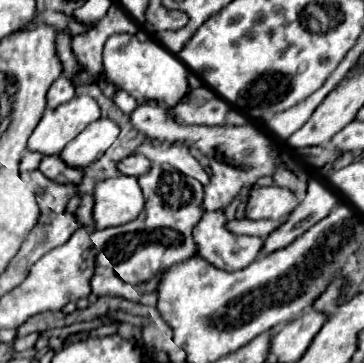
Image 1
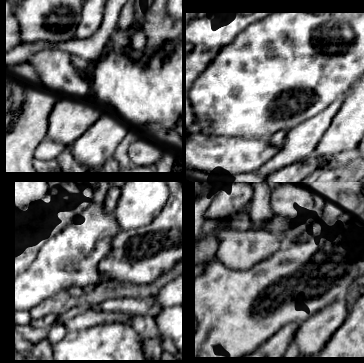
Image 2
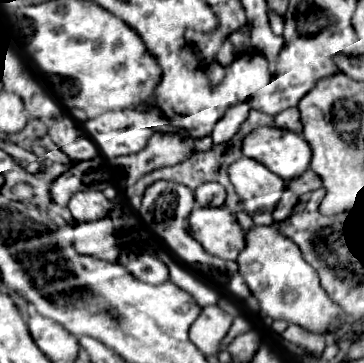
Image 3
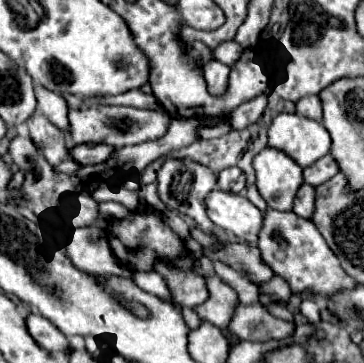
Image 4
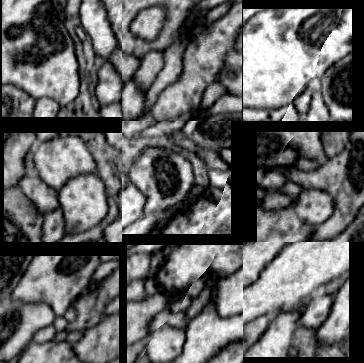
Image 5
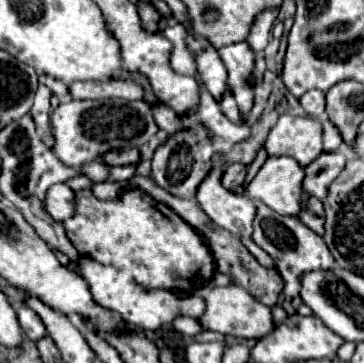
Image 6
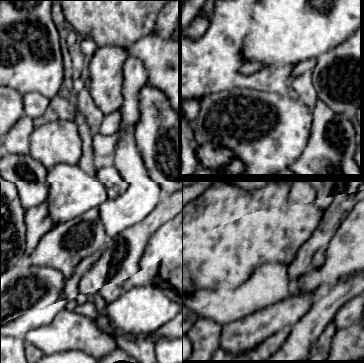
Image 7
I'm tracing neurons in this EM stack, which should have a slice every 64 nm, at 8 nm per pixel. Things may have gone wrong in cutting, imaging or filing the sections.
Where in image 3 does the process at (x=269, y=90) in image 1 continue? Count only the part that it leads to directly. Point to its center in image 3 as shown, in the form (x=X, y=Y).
(x=63, y=55)

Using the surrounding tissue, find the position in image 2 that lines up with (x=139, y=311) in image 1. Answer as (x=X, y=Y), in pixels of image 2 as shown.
(x=146, y=297)

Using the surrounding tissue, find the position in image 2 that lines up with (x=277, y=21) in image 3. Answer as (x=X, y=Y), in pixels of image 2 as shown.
(x=87, y=23)

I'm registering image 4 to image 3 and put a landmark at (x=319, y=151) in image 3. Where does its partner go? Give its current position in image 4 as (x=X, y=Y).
(x=337, y=141)

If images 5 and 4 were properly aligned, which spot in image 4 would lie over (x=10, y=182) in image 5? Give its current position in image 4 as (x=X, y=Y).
(x=350, y=160)

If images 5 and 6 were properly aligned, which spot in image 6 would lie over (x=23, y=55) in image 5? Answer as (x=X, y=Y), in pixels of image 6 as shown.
(x=335, y=49)

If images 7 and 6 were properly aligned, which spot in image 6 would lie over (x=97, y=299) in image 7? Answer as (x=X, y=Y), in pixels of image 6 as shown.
(x=276, y=303)

